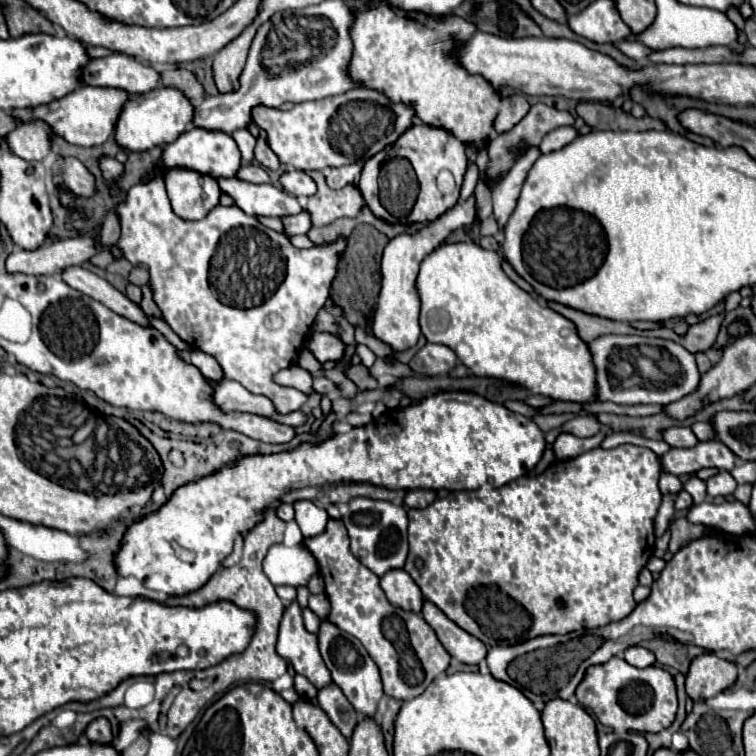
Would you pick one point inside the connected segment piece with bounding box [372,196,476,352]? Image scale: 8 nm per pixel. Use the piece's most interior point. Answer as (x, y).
(396, 322)

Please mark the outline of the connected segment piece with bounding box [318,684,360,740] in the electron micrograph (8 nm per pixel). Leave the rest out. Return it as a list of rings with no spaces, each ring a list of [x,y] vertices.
[[[330,684],[318,692],[318,706],[326,712],[330,722],[342,732],[344,738],[350,740],[354,726],[358,724],[360,716],[350,706],[348,698],[342,694],[342,690],[336,684]]]

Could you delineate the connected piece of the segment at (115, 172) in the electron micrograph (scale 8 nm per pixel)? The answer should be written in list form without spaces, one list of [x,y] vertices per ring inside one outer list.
[[[102,158],[100,168],[102,168],[104,178],[108,180],[108,184],[112,184],[122,174],[122,164],[118,160],[114,160],[114,158]]]

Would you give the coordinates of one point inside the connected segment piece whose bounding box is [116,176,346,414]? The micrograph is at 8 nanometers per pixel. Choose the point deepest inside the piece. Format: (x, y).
(231, 287)

